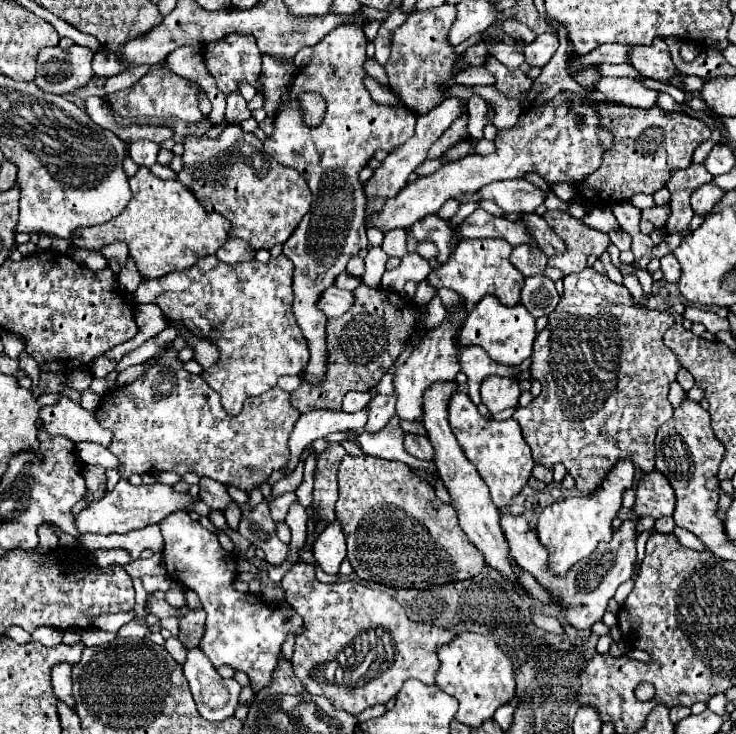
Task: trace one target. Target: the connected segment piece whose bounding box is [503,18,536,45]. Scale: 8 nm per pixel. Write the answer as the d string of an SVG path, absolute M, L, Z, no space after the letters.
M509 18L504 22L503 30L515 41L522 41L525 45L528 45L536 38L536 34L529 27L513 18Z

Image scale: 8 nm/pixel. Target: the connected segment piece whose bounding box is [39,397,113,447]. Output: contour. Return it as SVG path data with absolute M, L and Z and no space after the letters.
M67 397L59 399L57 405L43 407L39 411L39 419L49 435L67 437L73 443L89 441L89 443L99 443L103 447L109 447L113 439L111 431L99 427L91 411L85 411L79 403L73 403Z

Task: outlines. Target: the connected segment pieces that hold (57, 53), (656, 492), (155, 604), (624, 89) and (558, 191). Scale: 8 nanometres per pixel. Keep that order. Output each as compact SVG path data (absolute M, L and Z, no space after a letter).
M45 47L37 55L35 83L47 93L73 93L93 79L93 53L87 47Z
M659 471L643 475L637 485L637 501L633 511L639 517L651 515L655 519L663 515L673 515L675 511L675 491L669 485L667 477Z
M149 595L147 603L149 603L151 613L157 615L159 619L165 619L165 617L179 617L179 611L177 611L175 607L171 607L165 599L155 599L153 595Z
M601 77L597 83L597 91L607 95L613 101L623 105L651 109L657 105L657 91L645 87L641 81L635 79L615 79L615 77Z
M557 183L551 186L555 195L563 201L569 201L575 198L576 188L573 185L568 185L567 183Z

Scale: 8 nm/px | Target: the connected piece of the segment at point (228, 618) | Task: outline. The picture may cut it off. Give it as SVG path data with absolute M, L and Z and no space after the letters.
M171 513L163 519L163 523L159 523L159 527L165 539L163 559L169 579L195 591L203 603L203 611L207 613L205 635L199 649L215 667L229 665L235 671L243 671L251 681L253 693L257 695L261 689L271 685L285 639L303 631L303 617L295 611L285 613L281 607L259 605L259 597L253 593L235 591L233 581L237 575L237 559L219 545L215 533L193 521L189 513Z

